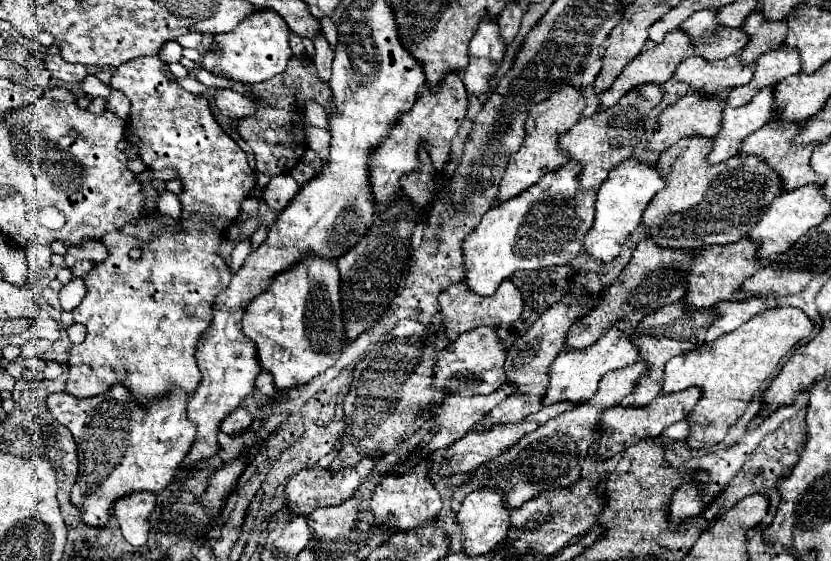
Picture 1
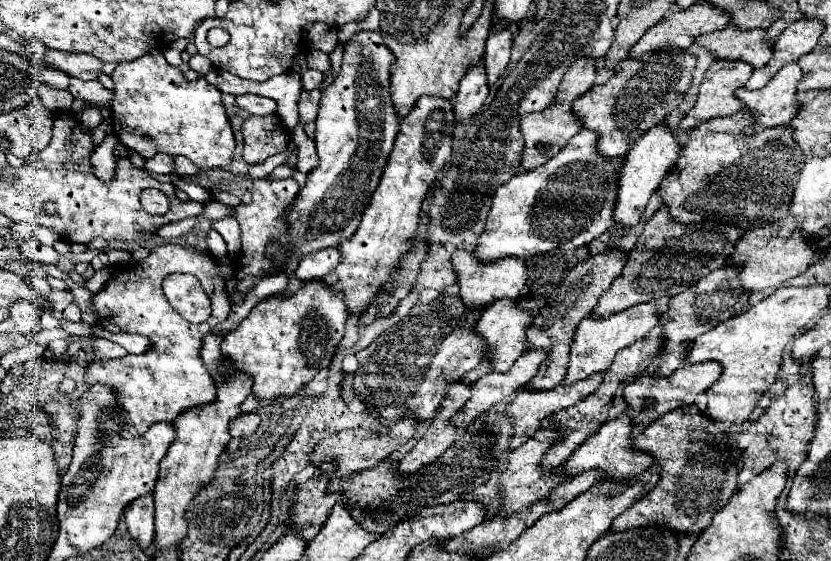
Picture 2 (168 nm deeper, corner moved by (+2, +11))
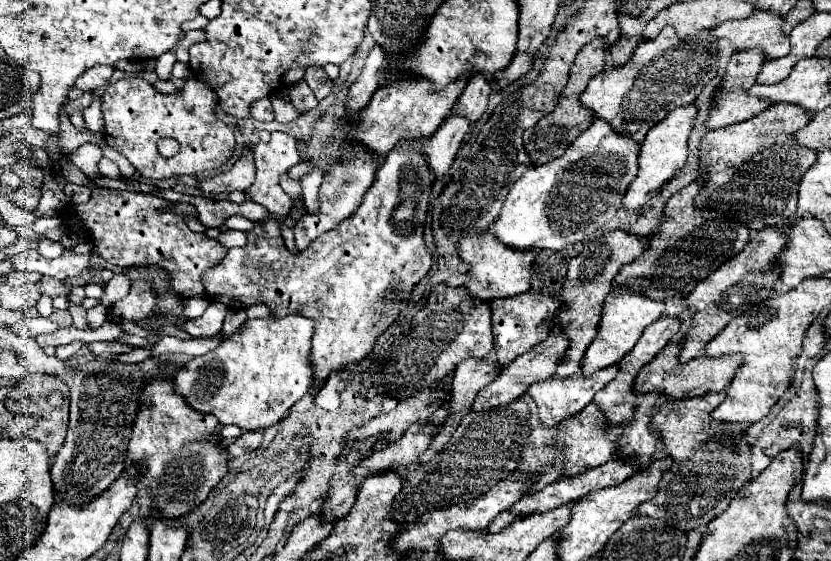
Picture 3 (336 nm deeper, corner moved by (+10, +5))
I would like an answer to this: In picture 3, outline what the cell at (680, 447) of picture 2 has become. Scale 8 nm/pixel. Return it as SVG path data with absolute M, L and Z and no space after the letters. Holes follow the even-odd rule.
M720 391L720 393L708 393L702 397L666 403L658 407L656 415L650 421L650 431L658 437L658 441L662 441L666 455L674 457L674 467L662 475L658 495L650 501L644 501L638 507L638 513L636 513L638 517L654 517L688 533L696 527L708 525L714 517L726 511L732 497L738 493L738 489L750 481L752 469L750 469L750 445L746 441L746 433L740 431L736 423L720 423L710 417L710 411L716 409L724 397L726 393Z

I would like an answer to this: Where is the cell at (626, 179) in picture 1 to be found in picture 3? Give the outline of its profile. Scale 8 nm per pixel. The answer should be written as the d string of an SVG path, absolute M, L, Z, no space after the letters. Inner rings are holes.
M686 105L686 107L678 107L674 111L668 113L666 119L662 119L658 125L654 125L640 149L638 155L638 175L634 177L634 181L630 183L630 187L626 189L624 195L624 209L640 209L648 199L652 199L660 187L670 181L686 163L686 155L688 155L688 135L690 129L694 125L694 117L696 117L696 107L694 105Z

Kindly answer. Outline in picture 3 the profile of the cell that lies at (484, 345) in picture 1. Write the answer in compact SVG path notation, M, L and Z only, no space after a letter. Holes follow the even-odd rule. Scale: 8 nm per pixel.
M526 291L516 297L490 301L490 307L492 307L492 335L496 349L496 363L506 367L522 353L530 351L534 345L544 341L544 337L550 333L552 317L560 309L560 299L544 291Z

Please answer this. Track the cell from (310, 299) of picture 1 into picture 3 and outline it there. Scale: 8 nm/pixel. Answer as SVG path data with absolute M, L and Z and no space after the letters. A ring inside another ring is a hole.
M300 313L286 317L248 319L222 345L208 355L194 357L178 369L176 391L200 413L212 413L222 425L234 423L256 431L278 423L290 407L312 387L314 367L310 365L310 341L314 321Z

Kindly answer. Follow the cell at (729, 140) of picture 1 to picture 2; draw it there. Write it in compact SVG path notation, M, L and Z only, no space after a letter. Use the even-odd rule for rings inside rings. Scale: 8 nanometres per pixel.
M788 63L772 77L772 81L758 89L750 91L746 87L738 89L738 99L742 99L756 115L756 123L750 127L752 131L762 131L776 125L786 125L800 111L800 101L796 99L798 83L802 79L802 69L798 63Z

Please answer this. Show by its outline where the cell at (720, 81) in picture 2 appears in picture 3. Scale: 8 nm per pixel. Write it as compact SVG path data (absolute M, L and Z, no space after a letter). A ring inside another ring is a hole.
M750 49L750 51L740 51L740 53L734 53L728 61L728 67L726 67L726 73L724 73L724 81L722 81L722 87L718 89L716 97L714 97L714 105L710 109L710 115L706 119L706 127L708 129L720 129L720 127L726 127L726 125L732 125L732 123L740 123L740 121L746 121L754 115L758 115L760 111L764 111L770 101L766 99L758 99L758 97L750 97L748 95L748 89L754 85L756 81L756 75L760 71L764 63L764 53L762 49Z

